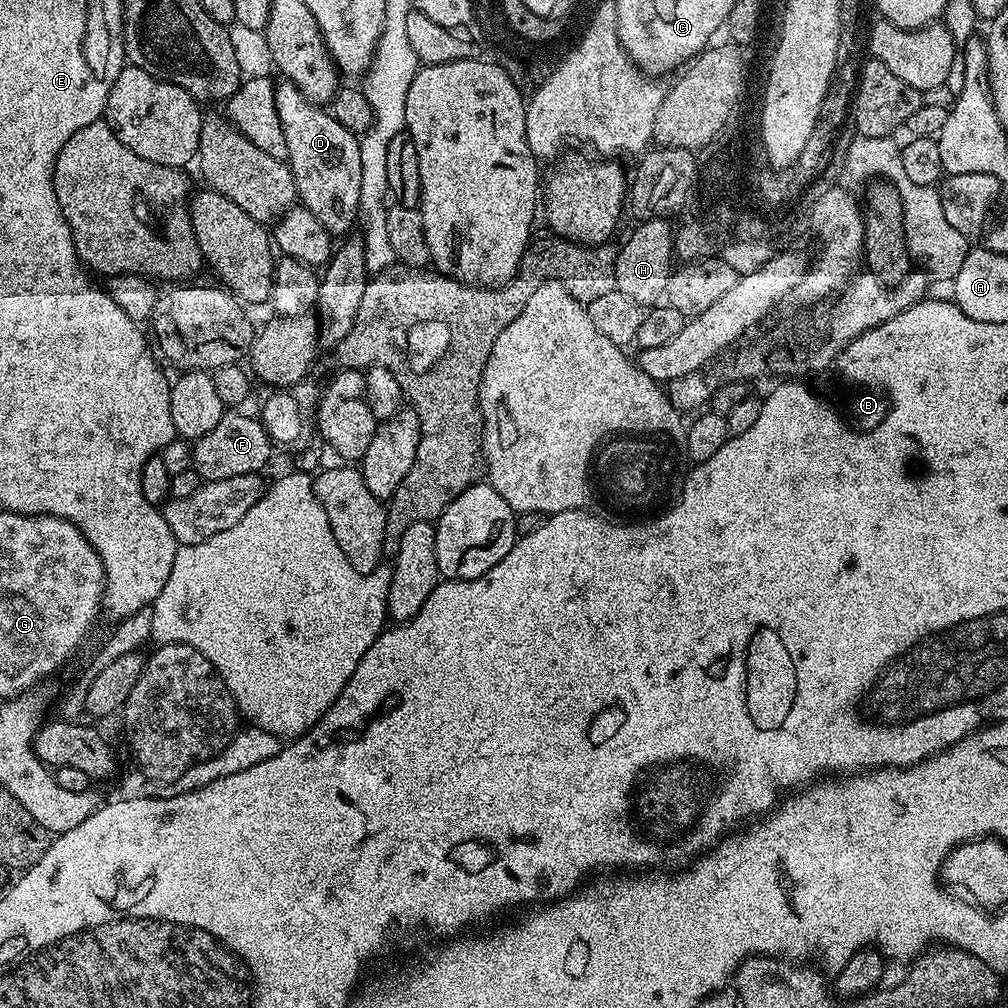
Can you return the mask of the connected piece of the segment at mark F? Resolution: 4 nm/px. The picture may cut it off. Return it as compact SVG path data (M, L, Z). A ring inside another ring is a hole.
M244 410L225 411L218 426L192 444L192 467L200 475L201 481L238 478L238 474L259 473L264 470L260 468L267 466L274 449L273 440L255 415L247 416L240 411Z

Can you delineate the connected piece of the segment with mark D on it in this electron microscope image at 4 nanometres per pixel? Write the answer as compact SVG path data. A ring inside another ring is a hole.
M288 79L276 84L278 118L282 122L282 134L286 134L288 168L296 183L299 203L322 222L330 234L351 233L352 223L360 215L362 194L362 154L357 133L346 130L342 122L332 117L331 111L313 104Z

